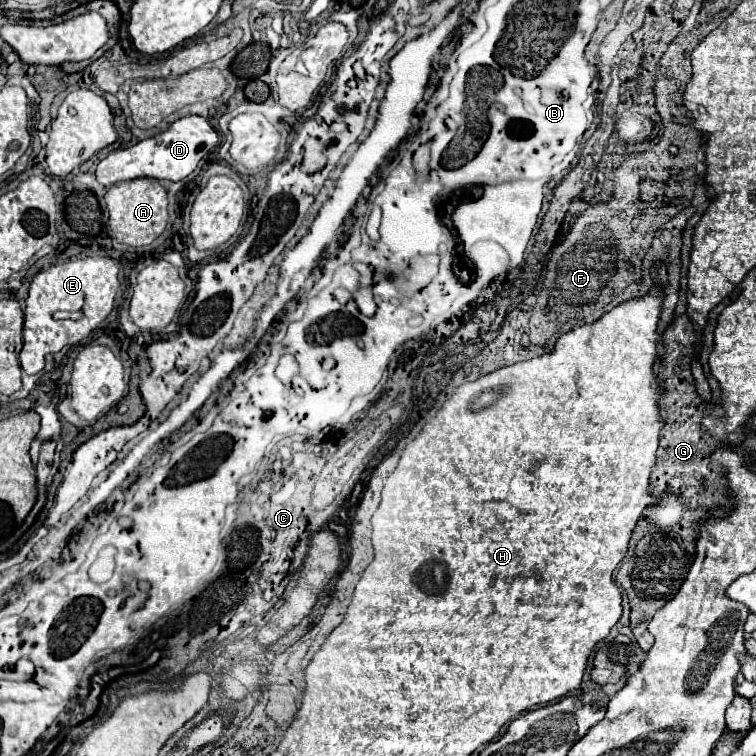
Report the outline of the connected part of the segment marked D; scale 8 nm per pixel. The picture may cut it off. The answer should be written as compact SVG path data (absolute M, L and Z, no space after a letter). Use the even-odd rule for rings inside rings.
M186 115L174 121L166 131L148 137L144 141L138 141L134 147L116 149L108 153L96 167L96 179L110 187L118 181L136 179L136 177L152 177L152 179L168 179L168 181L180 181L186 175L190 175L200 159L214 149L218 143L218 133L212 129L212 125L200 117L200 115Z

